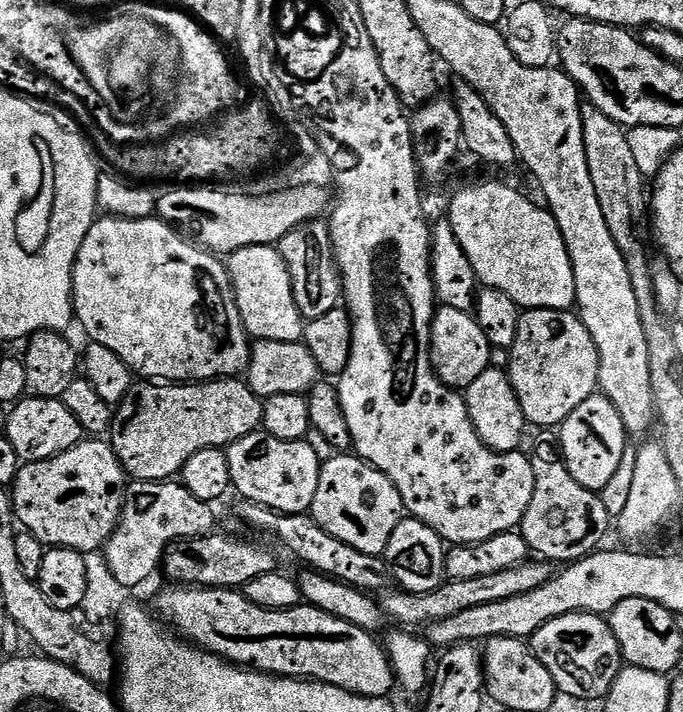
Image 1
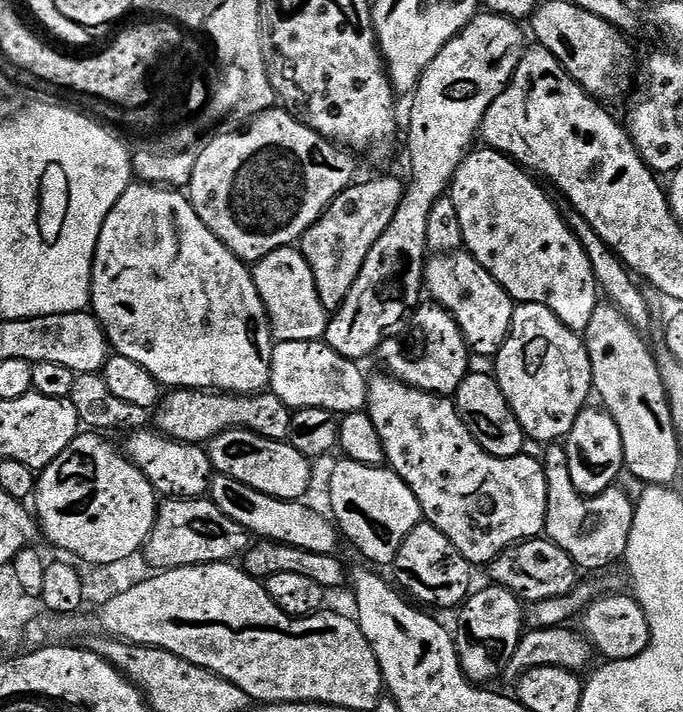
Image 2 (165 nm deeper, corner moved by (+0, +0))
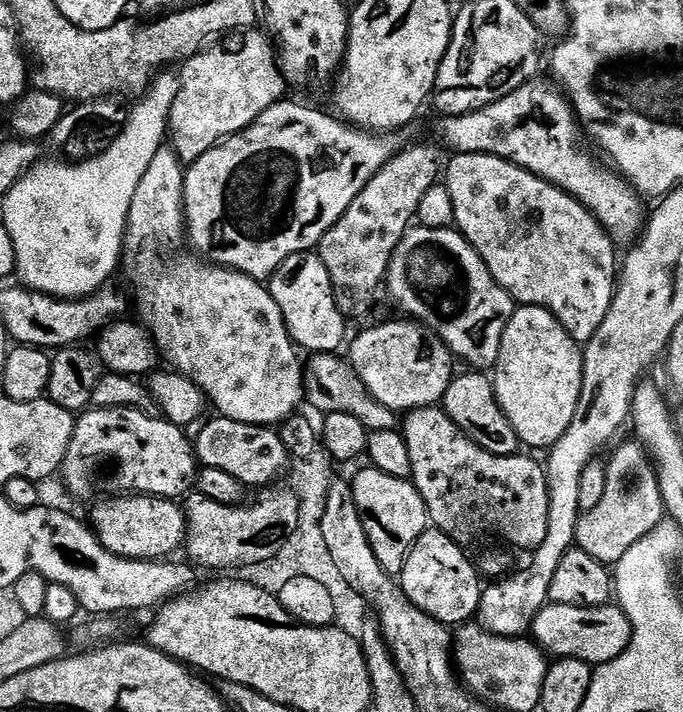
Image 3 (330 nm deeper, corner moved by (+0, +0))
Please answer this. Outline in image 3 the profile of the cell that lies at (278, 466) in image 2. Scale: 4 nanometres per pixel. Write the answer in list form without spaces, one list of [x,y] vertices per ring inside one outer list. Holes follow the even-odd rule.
[[[221,416],[209,419],[204,427],[194,438],[194,451],[197,461],[205,468],[223,470],[226,474],[236,479],[239,484],[251,486],[268,486],[284,468],[284,463],[289,463],[288,449],[285,448],[279,431],[259,424],[234,422]]]

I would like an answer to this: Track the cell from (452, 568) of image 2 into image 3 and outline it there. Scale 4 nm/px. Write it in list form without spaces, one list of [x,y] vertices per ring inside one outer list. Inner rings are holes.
[[[429,527],[410,550],[398,583],[404,593],[428,616],[445,626],[467,624],[480,611],[481,573],[468,561],[461,545],[444,532]]]

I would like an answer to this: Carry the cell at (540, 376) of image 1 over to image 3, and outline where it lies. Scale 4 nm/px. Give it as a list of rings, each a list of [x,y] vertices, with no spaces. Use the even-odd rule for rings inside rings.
[[[533,304],[517,307],[510,318],[506,330],[502,334],[502,342],[498,350],[496,367],[490,379],[498,402],[510,422],[514,426],[516,436],[521,445],[532,448],[551,449],[553,444],[566,434],[566,426],[574,419],[574,410],[578,410],[578,398],[582,394],[582,374],[584,373],[584,354],[581,345],[577,344],[570,333],[545,308]]]

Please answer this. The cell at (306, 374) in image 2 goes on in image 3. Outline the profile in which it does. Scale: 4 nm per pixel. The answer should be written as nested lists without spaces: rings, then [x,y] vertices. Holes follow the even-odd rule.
[[[315,353],[309,360],[307,378],[305,379],[305,393],[308,403],[320,411],[320,414],[350,413],[359,418],[369,432],[382,430],[397,431],[402,424],[399,413],[378,403],[366,390],[365,384],[358,378],[351,365],[335,353]]]

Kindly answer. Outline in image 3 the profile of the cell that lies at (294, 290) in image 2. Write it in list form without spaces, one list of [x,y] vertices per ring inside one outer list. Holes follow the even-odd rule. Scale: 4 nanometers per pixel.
[[[299,252],[270,277],[270,291],[274,302],[278,302],[278,310],[282,310],[282,318],[288,327],[288,334],[293,344],[304,348],[308,354],[335,353],[344,340],[344,315],[338,310],[338,302],[334,298],[335,286],[330,282],[330,270],[326,270],[326,262],[315,252]]]

